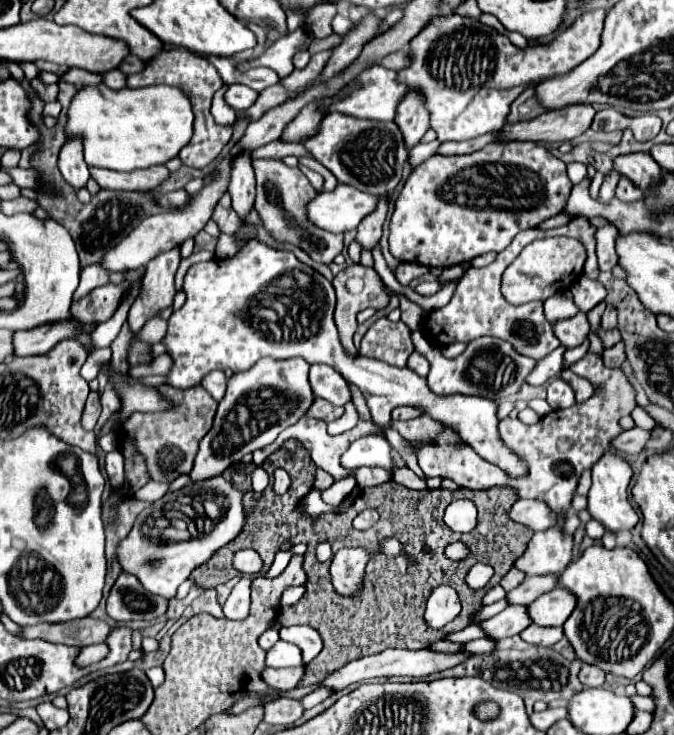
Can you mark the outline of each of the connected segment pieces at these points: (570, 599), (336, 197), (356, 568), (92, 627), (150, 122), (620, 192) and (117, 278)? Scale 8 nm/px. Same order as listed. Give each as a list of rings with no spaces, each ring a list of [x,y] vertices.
[[[554,587],[530,603],[528,617],[538,627],[560,627],[570,617],[570,611],[574,611],[574,595],[562,587]]]
[[[338,185],[330,193],[320,193],[308,203],[312,223],[330,233],[344,233],[356,229],[358,223],[376,211],[378,197],[358,191],[350,185]]]
[[[364,547],[358,549],[340,549],[332,557],[330,575],[332,583],[336,587],[336,593],[340,595],[356,595],[362,589],[364,579],[364,567],[370,561],[372,553]]]
[[[86,617],[70,623],[60,623],[54,627],[24,627],[24,637],[46,639],[48,643],[62,643],[72,647],[86,647],[92,643],[104,643],[112,627],[104,621]]]
[[[102,85],[102,87],[84,87],[72,99],[72,105],[70,105],[70,111],[68,111],[68,125],[66,125],[66,135],[68,137],[80,135],[84,139],[84,159],[86,159],[86,163],[90,167],[100,167],[100,169],[110,169],[110,171],[136,171],[136,169],[148,169],[148,167],[154,167],[154,165],[164,165],[170,159],[178,157],[180,149],[190,143],[192,133],[194,133],[194,113],[192,113],[190,99],[178,87],[170,87],[170,85],[152,85],[152,87],[142,87],[142,89],[128,89],[126,87],[122,91],[110,91],[106,85]]]
[[[620,177],[620,183],[618,183],[618,189],[616,189],[616,197],[622,199],[622,201],[636,201],[642,195],[642,191],[638,191],[638,187],[634,187],[634,183],[630,183],[628,179],[622,179]]]
[[[98,263],[90,265],[90,267],[84,267],[80,271],[80,285],[74,293],[74,299],[80,299],[84,295],[88,295],[94,287],[100,287],[100,285],[106,285],[106,283],[120,283],[120,281],[136,281],[138,277],[144,275],[144,267],[140,267],[138,271],[130,271],[130,275],[106,275],[106,271],[102,271],[102,267],[98,267]]]

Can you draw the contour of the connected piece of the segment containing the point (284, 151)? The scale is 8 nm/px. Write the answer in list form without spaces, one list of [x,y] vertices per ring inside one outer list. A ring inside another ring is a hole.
[[[276,140],[254,150],[251,158],[252,160],[270,158],[282,159],[288,155],[311,157],[311,154],[301,143],[282,143],[282,141]]]

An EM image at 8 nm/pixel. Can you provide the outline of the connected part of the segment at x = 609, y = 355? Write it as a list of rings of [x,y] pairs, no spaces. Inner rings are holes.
[[[622,343],[610,347],[610,349],[604,349],[602,351],[602,359],[604,359],[604,365],[608,367],[620,367],[624,361],[626,361],[626,355],[622,355]]]

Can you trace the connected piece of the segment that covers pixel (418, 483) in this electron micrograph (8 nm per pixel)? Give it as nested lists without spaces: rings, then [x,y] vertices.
[[[408,467],[396,469],[396,471],[394,471],[394,481],[400,483],[400,485],[404,485],[404,487],[410,487],[410,489],[428,489],[426,483],[424,483],[424,479],[420,479],[420,477],[418,477],[414,471],[410,471]]]

